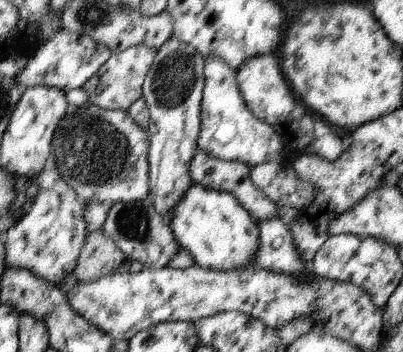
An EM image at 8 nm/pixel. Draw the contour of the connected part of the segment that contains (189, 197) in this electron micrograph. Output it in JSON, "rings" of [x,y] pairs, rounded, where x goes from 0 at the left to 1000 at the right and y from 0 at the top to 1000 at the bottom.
{"rings":[[[479,517],[422,599],[419,642],[437,688],[462,707],[486,753],[553,767],[628,759],[625,736],[645,705],[640,636],[586,568],[556,543]]]}

